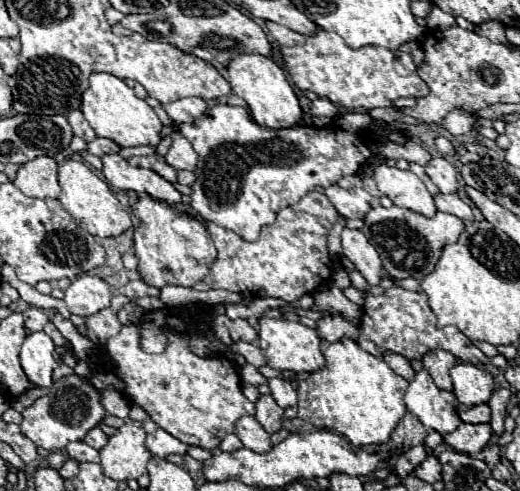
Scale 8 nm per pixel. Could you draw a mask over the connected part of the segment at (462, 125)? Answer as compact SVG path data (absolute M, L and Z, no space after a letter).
M455 109L455 111L451 111L451 113L443 119L441 127L447 129L451 135L465 135L465 133L469 133L471 129L477 127L477 125L475 125L477 119L479 119L479 117L477 117L475 113L467 113L467 111Z

